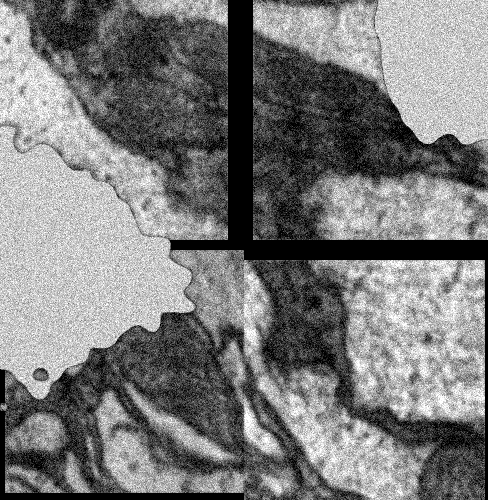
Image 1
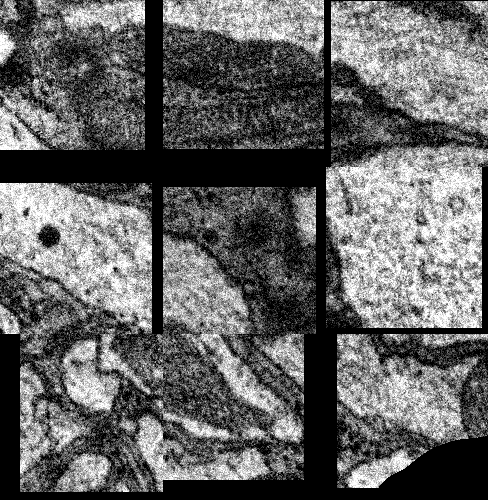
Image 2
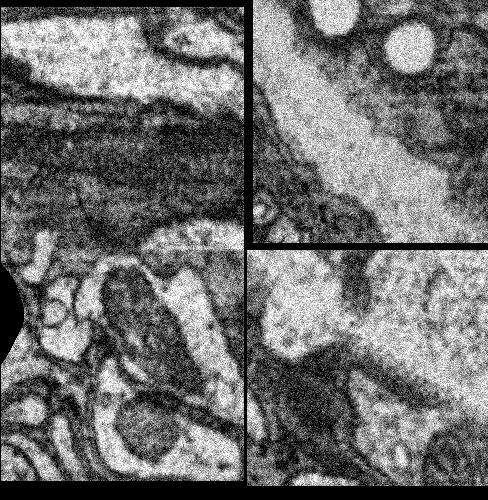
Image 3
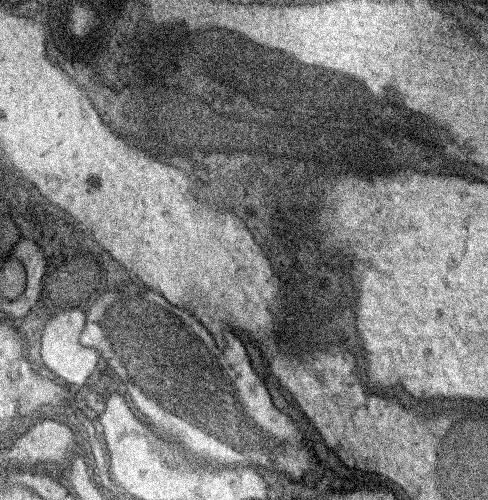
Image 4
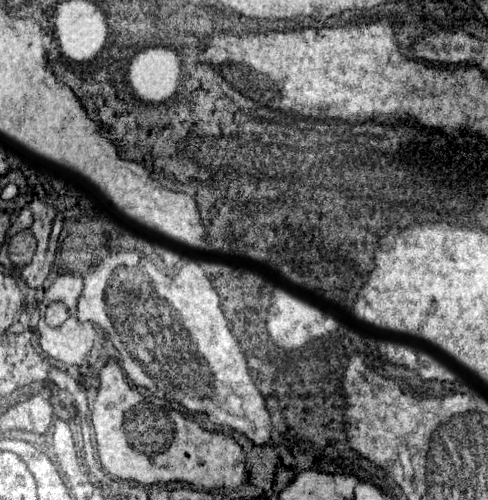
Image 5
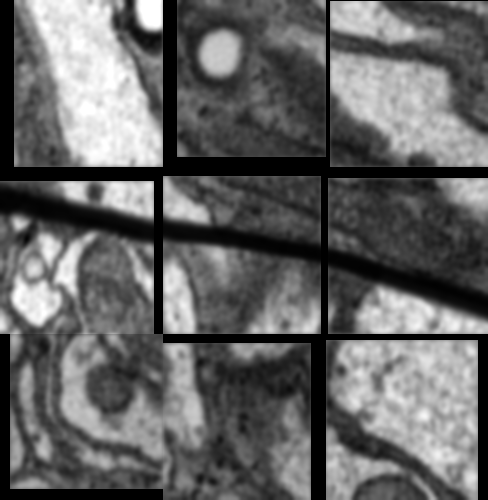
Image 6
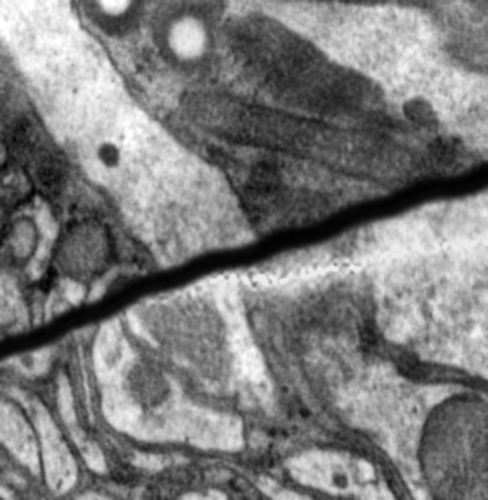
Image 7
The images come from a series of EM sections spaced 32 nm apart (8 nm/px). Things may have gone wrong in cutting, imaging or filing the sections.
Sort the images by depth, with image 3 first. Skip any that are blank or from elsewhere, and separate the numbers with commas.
3, 5, 6, 7, 2, 4, 1

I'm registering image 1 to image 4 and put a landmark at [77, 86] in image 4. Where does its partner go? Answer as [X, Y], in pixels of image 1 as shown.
[64, 75]

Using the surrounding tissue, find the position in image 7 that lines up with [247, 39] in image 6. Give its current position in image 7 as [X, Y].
[211, 20]

